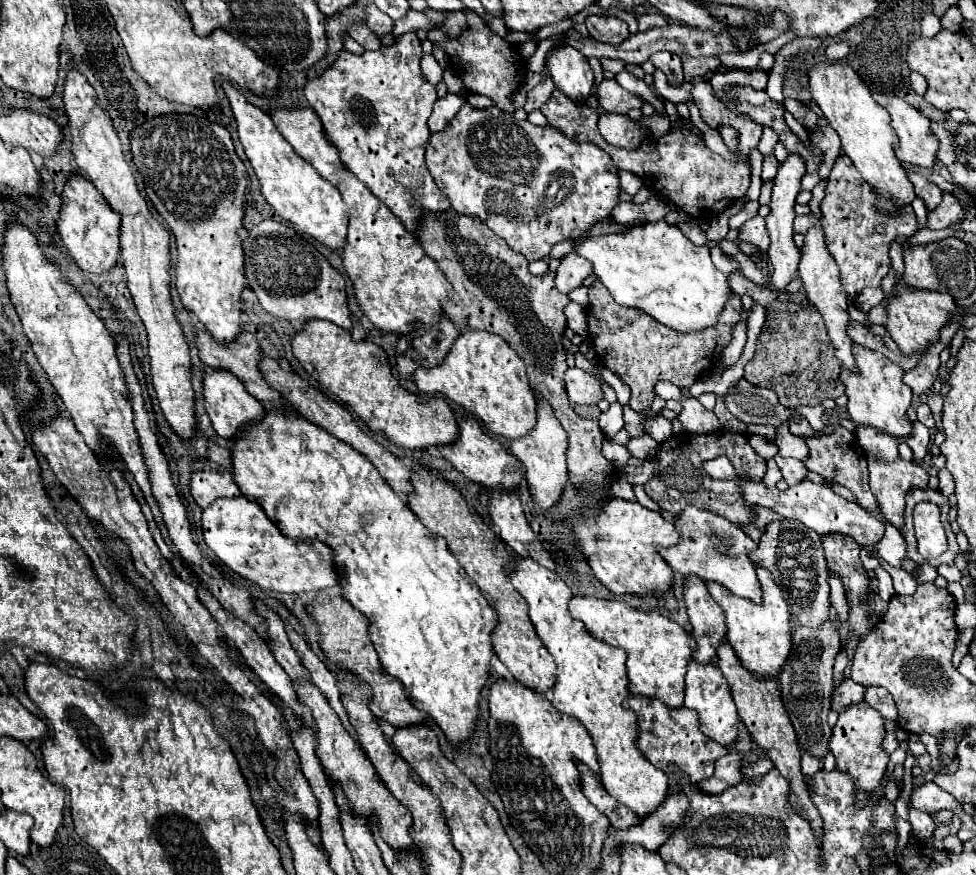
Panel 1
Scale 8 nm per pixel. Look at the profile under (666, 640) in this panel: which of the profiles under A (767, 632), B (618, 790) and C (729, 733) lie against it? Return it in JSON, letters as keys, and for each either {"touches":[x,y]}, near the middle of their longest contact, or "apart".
{"A":"apart","B":{"touches":[602,641]},"C":{"touches":[684,681]}}

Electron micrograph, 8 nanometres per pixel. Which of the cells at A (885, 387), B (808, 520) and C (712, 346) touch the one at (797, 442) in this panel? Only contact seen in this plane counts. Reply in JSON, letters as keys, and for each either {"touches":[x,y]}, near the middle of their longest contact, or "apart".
{"A":"apart","B":"apart","C":"apart"}

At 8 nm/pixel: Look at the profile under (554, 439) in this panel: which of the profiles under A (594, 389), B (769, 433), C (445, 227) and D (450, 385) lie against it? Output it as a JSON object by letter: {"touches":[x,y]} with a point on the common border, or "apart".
{"A":"apart","B":"apart","C":{"touches":[563,430]},"D":{"touches":[531,427]}}

